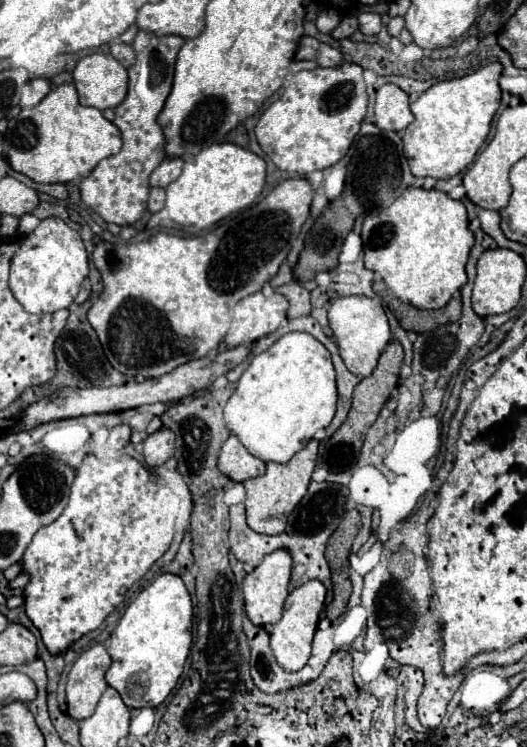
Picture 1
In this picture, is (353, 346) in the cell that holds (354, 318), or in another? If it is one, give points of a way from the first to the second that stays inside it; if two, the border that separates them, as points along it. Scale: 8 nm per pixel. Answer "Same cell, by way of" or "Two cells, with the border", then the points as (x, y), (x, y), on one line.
Same cell, by way of (361, 332)

